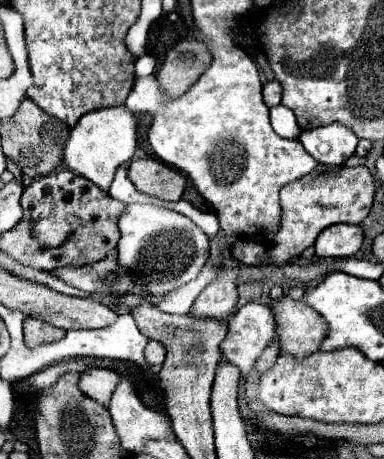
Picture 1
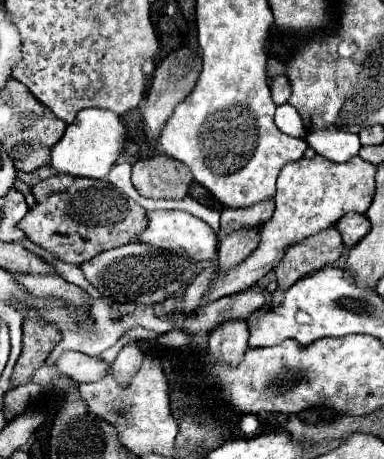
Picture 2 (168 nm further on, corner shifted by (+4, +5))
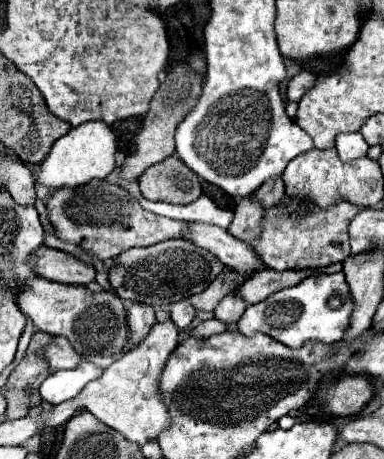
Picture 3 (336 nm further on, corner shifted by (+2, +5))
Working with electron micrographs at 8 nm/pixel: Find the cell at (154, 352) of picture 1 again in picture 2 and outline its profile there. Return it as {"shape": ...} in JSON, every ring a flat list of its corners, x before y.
{"shape":[[172,329,170,333,164,333,158,337,158,343,162,347,170,347,170,349,180,349,180,347,188,347,190,345,190,333,182,331,182,329]]}

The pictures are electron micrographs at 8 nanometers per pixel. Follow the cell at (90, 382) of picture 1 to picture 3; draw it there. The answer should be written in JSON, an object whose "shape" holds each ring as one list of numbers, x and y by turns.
{"shape":[[54,337,54,341,44,351,44,357,54,369,74,369,84,361,84,357,76,353,74,347,62,337]]}

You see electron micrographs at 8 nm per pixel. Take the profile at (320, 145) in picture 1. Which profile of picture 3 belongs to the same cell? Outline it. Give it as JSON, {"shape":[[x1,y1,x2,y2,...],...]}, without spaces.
{"shape":[[340,133,336,135,336,149,342,161,354,161,366,157,368,143,360,133]]}

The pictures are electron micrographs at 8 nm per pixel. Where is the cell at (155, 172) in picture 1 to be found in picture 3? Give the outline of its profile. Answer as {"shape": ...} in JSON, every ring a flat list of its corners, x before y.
{"shape":[[170,155,164,161,148,167,138,177,138,183,142,195,150,201,186,205,202,195,200,179,176,155]]}

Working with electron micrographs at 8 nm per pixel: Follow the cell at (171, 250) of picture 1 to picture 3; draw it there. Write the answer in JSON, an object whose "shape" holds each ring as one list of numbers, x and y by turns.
{"shape":[[186,223,186,231,182,233,184,241,194,243,200,249,210,251,220,263,224,263,230,269,252,273,260,267,258,255,240,239,234,239,226,233,226,229,220,229,216,225,208,223]]}

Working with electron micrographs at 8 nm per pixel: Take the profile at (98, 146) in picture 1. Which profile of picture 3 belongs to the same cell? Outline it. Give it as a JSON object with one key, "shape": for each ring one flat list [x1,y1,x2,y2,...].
{"shape":[[88,121,74,129,70,129,64,137,60,137,52,151,48,153,48,159,42,161,42,165,36,171,36,179,46,185,50,191,58,187,78,187,88,183,90,179,104,179,114,171,114,155,118,151,116,135,110,125,104,121]]}

